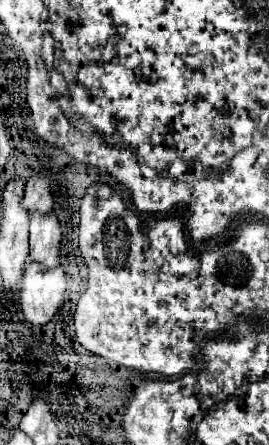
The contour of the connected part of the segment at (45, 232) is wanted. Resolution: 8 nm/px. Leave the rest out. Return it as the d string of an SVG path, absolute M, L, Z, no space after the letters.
M31 212L31 252L29 258L43 264L55 266L59 264L61 250L61 222L55 214Z

